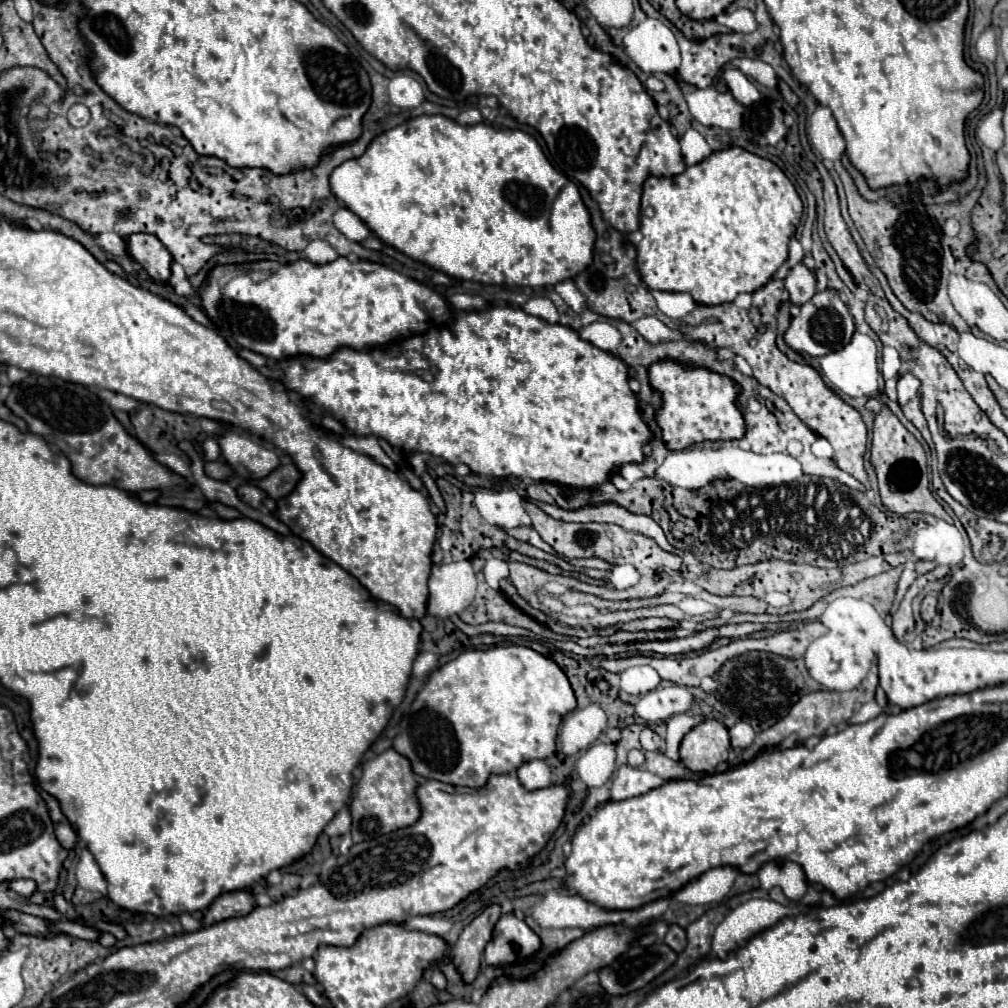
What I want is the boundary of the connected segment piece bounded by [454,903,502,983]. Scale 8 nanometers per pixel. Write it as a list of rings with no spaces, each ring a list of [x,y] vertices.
[[[488,905],[470,925],[464,927],[458,943],[454,945],[454,957],[458,957],[458,969],[466,983],[474,981],[480,969],[480,957],[486,943],[492,937],[492,929],[502,915],[500,905]]]

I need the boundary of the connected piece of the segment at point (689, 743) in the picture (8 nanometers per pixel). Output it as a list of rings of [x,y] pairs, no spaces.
[[[714,719],[702,721],[698,727],[688,731],[688,735],[680,743],[680,761],[690,771],[712,773],[716,765],[728,761],[728,755],[728,729]]]

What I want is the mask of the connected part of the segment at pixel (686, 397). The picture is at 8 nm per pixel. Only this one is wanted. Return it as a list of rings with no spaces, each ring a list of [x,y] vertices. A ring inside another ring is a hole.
[[[672,359],[652,363],[648,367],[648,379],[650,389],[662,397],[662,405],[654,415],[668,449],[686,449],[702,441],[732,441],[744,437],[746,423],[738,405],[740,385],[734,379],[706,367],[688,367]]]

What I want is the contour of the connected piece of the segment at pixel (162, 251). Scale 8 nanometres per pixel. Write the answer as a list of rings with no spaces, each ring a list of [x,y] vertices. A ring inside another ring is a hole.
[[[132,233],[126,241],[128,255],[142,263],[146,273],[156,281],[166,281],[170,277],[170,263],[172,255],[162,245],[162,241],[156,235],[150,233]]]

